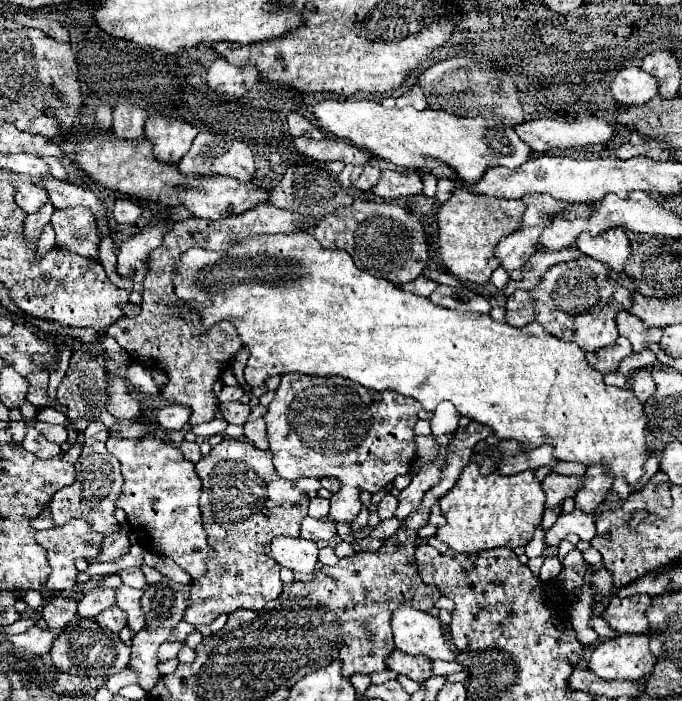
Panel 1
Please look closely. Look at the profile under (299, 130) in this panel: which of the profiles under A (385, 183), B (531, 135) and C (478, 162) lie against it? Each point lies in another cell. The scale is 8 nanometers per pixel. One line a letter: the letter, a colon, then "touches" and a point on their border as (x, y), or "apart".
A: apart
B: apart
C: touches (322, 129)

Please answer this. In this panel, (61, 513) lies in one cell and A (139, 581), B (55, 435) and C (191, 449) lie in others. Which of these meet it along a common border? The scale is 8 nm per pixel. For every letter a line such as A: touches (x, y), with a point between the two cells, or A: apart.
A: apart
B: apart
C: apart

